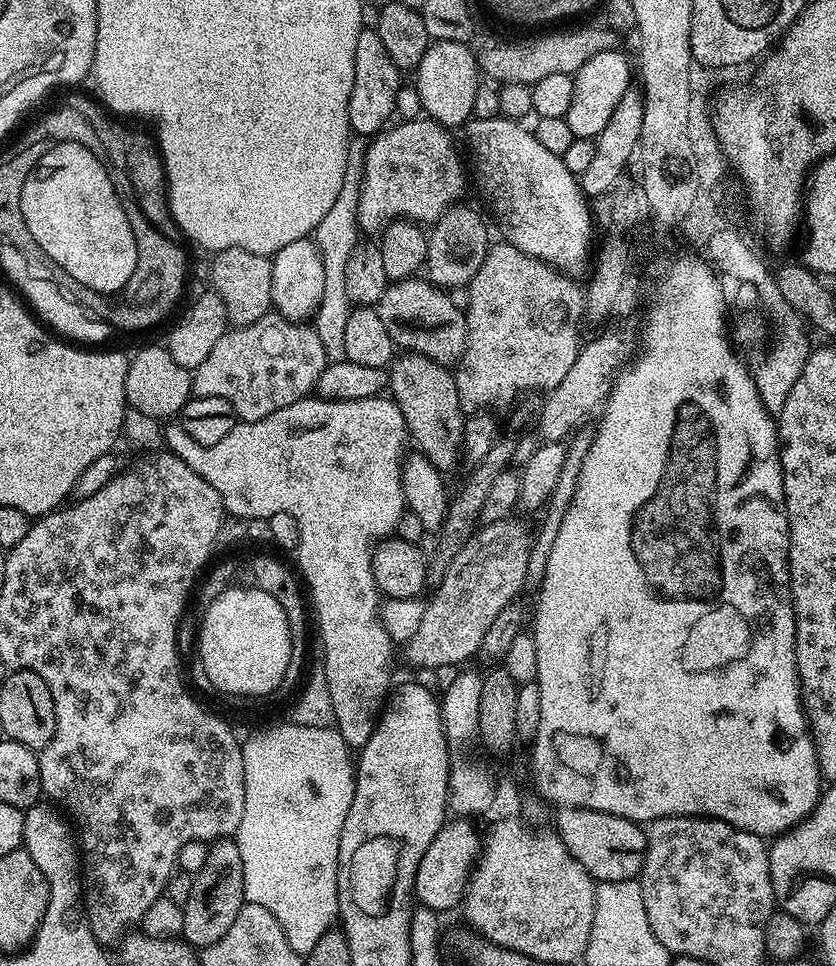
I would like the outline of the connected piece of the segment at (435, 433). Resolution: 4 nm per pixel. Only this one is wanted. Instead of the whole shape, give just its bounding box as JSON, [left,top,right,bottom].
[388,351,466,470]

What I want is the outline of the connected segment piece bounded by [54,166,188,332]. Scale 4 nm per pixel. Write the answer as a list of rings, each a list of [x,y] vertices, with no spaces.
[[[117,166],[111,169],[112,185],[122,202],[122,210],[126,210],[126,222],[134,230],[134,242],[138,246],[138,262],[134,266],[134,274],[130,278],[128,287],[124,290],[125,295],[130,295],[130,310],[128,304],[120,298],[109,298],[107,295],[90,290],[90,286],[82,286],[82,282],[74,282],[66,270],[56,268],[54,279],[72,299],[78,301],[89,313],[99,316],[106,323],[114,325],[120,320],[116,328],[120,330],[130,330],[136,332],[139,328],[152,328],[159,320],[164,320],[172,312],[172,307],[180,300],[180,295],[184,292],[184,275],[188,272],[188,264],[184,261],[183,247],[180,244],[170,242],[170,238],[163,236],[160,231],[148,219],[136,201],[136,195],[132,189],[132,183],[127,171],[123,167]]]

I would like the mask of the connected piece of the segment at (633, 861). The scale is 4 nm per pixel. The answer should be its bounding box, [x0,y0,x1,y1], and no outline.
[554,807,647,882]

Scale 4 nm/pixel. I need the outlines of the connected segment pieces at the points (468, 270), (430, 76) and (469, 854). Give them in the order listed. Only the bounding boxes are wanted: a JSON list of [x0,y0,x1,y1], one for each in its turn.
[[427,205,490,290],[414,40,482,130],[414,818,482,914]]

